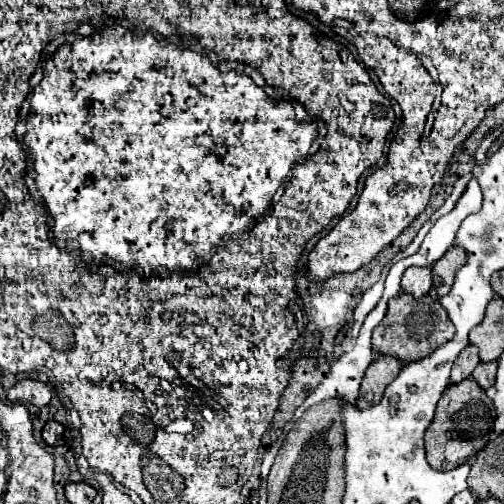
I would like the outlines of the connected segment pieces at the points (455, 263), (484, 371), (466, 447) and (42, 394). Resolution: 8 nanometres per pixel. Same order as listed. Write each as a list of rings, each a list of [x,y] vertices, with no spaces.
[[[451,247],[435,265],[433,265],[433,287],[437,289],[437,295],[443,297],[451,291],[451,285],[455,281],[455,273],[459,267],[463,267],[467,261],[467,253],[463,247]]]
[[[491,361],[491,363],[479,363],[475,367],[475,371],[471,373],[471,377],[483,387],[483,389],[489,389],[493,383],[495,383],[495,371],[497,371],[497,363]]]
[[[465,379],[459,385],[449,385],[437,403],[433,423],[425,431],[425,451],[429,465],[437,471],[451,471],[463,465],[469,457],[479,453],[489,443],[495,419],[497,415],[493,401],[473,379]]]
[[[23,379],[19,381],[15,387],[9,389],[7,393],[11,403],[23,401],[23,403],[33,403],[37,407],[45,407],[51,401],[51,391],[45,383],[41,381],[33,381],[33,379]]]

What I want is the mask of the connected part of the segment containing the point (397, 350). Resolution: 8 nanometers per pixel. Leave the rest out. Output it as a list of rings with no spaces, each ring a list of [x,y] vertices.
[[[401,293],[389,299],[389,309],[385,319],[373,329],[373,349],[381,355],[395,355],[397,359],[401,359],[403,365],[407,365],[415,359],[423,359],[431,355],[431,351],[447,343],[451,335],[455,335],[455,327],[449,321],[447,311],[439,303],[439,299],[431,295],[425,295],[423,299],[415,299],[409,293]]]

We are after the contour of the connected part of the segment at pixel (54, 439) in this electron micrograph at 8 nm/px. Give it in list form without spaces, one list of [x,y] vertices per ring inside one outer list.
[[[49,421],[47,425],[45,425],[45,429],[43,429],[43,441],[47,443],[47,445],[61,445],[61,443],[65,443],[63,441],[63,433],[65,433],[65,427],[61,425],[61,423],[57,423],[57,421]]]

